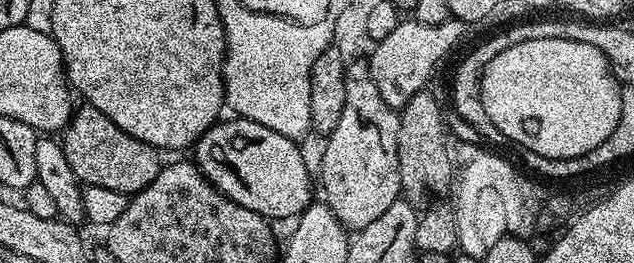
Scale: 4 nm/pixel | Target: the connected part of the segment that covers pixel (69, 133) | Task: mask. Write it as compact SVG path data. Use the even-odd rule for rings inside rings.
M83 103L71 116L60 136L60 143L64 150L64 158L68 158L68 166L72 166L72 174L83 184L104 186L108 190L133 194L144 190L156 174L164 166L159 149L150 144L140 142L140 138L132 138L112 118L104 118L100 110L92 105Z

